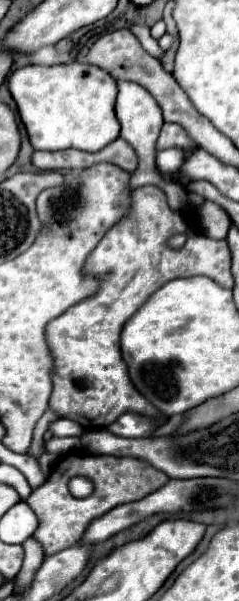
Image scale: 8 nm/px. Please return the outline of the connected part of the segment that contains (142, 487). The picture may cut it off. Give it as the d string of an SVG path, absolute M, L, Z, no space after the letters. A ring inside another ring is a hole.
M75 453L59 457L53 465L51 477L27 499L27 505L35 511L39 519L39 527L35 531L35 539L43 545L45 555L53 555L75 545L87 525L107 513L109 509L143 499L145 495L153 493L167 483L167 475L159 473L159 469L151 469L151 465L143 465L143 461L135 461L135 457L111 457L111 455L89 455L89 453ZM83 475L93 481L93 493L83 499L75 499L69 493L69 479Z

